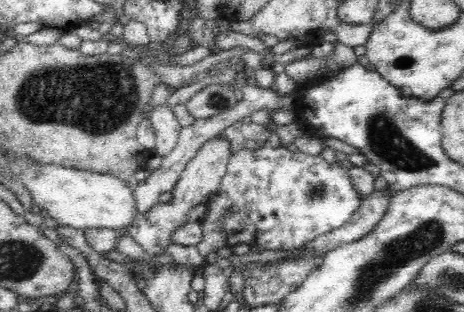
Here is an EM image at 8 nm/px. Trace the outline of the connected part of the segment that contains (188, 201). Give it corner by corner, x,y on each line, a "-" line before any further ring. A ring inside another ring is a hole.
215,136
203,143
189,160
177,183
173,186
171,201
169,203
159,202
145,214
139,214
137,219
126,229
127,234
133,237
150,256
167,253
165,249
173,243
171,240
173,231
177,227
181,227
183,223
187,223
189,211
199,206
203,197
218,186
220,180
223,179
227,159
232,155
230,147
229,139
222,136

